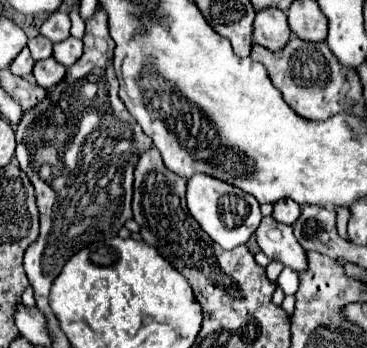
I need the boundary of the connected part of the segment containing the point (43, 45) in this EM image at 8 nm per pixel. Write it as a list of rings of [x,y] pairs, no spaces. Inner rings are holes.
[[[37,36],[37,38],[33,38],[33,40],[29,40],[27,42],[27,46],[29,46],[29,50],[31,50],[31,56],[33,56],[33,60],[43,60],[43,58],[49,58],[51,56],[51,48],[53,48],[53,44],[47,40],[47,38],[43,38],[43,36]]]

